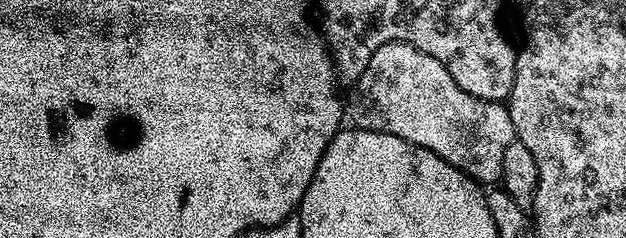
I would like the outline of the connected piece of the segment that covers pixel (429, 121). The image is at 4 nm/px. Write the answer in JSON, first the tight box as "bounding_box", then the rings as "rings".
{"bounding_box":[350,42,516,186],"rings":[[[399,42],[378,46],[370,58],[370,66],[366,66],[362,78],[356,81],[354,91],[356,93],[352,96],[352,108],[350,104],[350,120],[352,116],[351,123],[355,127],[394,134],[406,142],[436,152],[446,162],[450,162],[450,166],[462,170],[481,185],[488,186],[501,179],[506,146],[510,146],[510,142],[516,139],[516,127],[507,107],[503,103],[483,100],[462,90],[446,66],[442,66],[442,62],[438,62],[438,58],[428,52],[412,44]]]}

